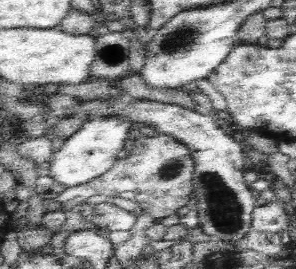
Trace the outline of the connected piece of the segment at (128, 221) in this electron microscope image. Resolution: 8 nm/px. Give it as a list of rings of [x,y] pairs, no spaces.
[[[109,202],[84,204],[80,208],[83,220],[100,226],[104,233],[135,230],[138,216]]]

